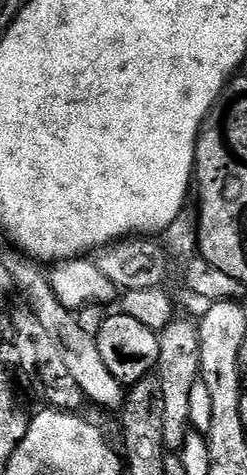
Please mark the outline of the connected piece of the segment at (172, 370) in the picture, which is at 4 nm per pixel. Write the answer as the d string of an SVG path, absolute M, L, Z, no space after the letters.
M177 316L168 328L160 331L159 337L161 343L155 373L159 384L163 384L163 440L166 451L177 452L190 429L191 387L198 382L201 372L201 332L196 321L188 322Z

